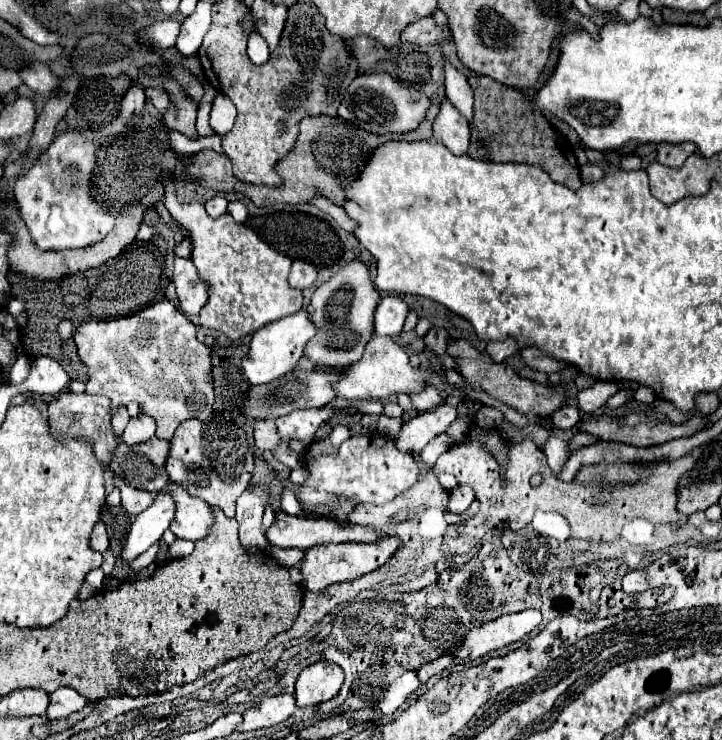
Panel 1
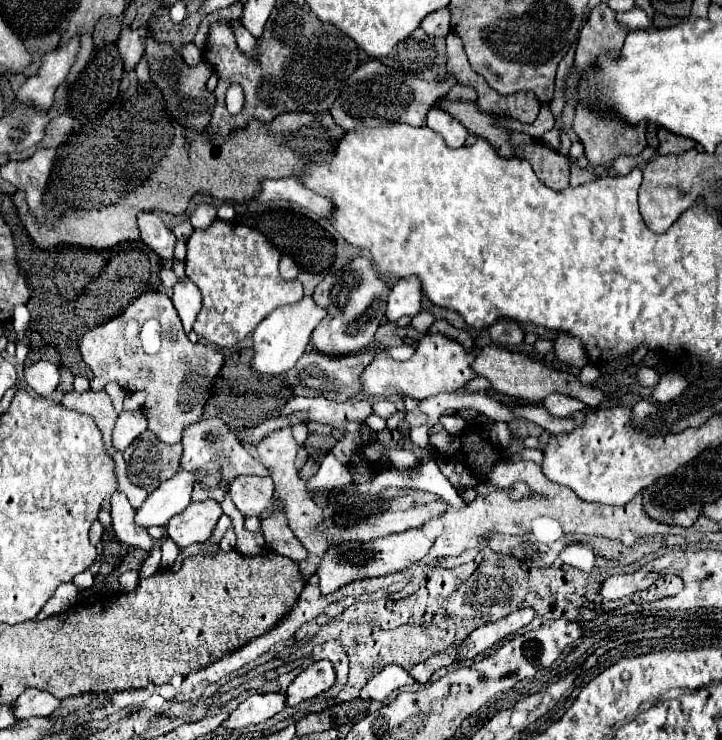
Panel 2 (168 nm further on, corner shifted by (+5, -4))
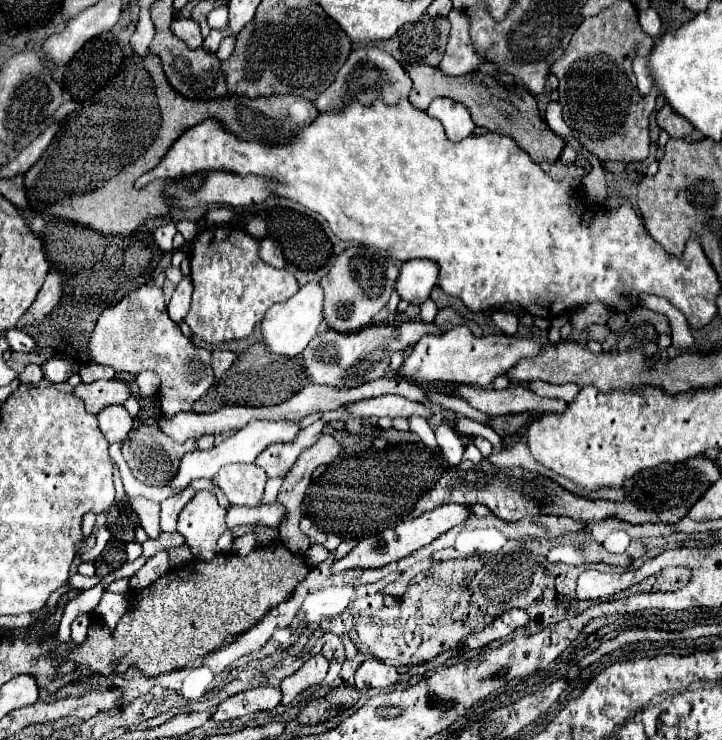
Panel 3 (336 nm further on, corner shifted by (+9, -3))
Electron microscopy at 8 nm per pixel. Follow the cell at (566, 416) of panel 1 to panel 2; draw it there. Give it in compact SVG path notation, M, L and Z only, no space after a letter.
M549 394L543 402L543 406L547 408L549 414L553 414L555 418L565 418L577 410L585 410L583 402L575 400L575 398L569 398L569 396L563 396L563 394Z

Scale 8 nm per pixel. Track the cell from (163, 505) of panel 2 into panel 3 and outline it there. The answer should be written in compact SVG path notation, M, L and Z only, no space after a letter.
M253 419L249 421L243 429L233 431L229 437L225 437L221 443L217 443L211 449L205 451L191 451L181 459L181 469L175 475L175 479L169 483L171 487L177 489L185 489L193 479L213 479L217 475L217 471L227 465L227 463L253 463L257 459L257 455L267 449L273 443L287 443L293 441L297 437L297 433L301 431L299 421L267 421L267 419Z

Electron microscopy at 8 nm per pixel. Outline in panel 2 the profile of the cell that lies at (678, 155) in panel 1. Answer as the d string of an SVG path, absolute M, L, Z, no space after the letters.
M659 130L657 138L659 138L659 148L657 148L657 152L663 154L663 156L665 156L665 154L675 154L675 156L679 156L679 154L683 154L683 152L695 148L695 140L683 138L683 136L677 136L677 134L671 134L671 132L667 132L667 130Z

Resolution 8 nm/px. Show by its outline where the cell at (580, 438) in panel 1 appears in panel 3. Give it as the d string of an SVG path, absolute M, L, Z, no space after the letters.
M429 392L427 400L441 405L443 409L451 409L451 411L455 411L455 413L459 413L459 415L465 415L465 417L469 417L469 419L473 419L473 421L479 421L479 423L483 423L483 425L485 425L487 419L489 419L489 415L485 415L485 413L473 409L467 401L463 401L463 399L459 399L459 397L449 397L449 395L439 395L437 392Z

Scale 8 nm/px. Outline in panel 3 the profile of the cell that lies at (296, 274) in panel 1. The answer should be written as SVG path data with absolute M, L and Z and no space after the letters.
M269 237L261 239L261 243L259 243L259 257L261 257L265 263L277 267L277 269L281 269L281 267L285 265L285 259L283 259L281 249L279 249L279 247L275 245L275 241L271 241Z

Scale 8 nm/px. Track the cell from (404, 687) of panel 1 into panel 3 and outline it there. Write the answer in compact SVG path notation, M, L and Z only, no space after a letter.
M375 659L363 661L359 665L359 669L355 671L355 687L357 689L365 689L365 687L385 689L385 687L397 685L401 681L405 681L405 675L401 675L395 667L389 667Z

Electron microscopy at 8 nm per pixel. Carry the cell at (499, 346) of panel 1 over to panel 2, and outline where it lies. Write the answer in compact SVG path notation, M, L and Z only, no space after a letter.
M501 320L489 326L489 336L493 340L493 344L503 346L503 348L515 348L523 342L523 328L515 322L509 320Z

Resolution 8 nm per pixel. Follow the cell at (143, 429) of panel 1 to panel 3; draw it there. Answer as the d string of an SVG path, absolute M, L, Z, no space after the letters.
M109 405L101 413L97 413L97 421L103 437L109 443L121 443L133 429L133 419L121 405Z

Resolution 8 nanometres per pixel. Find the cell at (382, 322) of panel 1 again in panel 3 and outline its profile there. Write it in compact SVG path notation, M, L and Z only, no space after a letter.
M415 259L415 261L405 261L401 265L401 273L397 279L397 291L399 297L421 305L431 289L437 285L437 277L439 277L439 265L435 265L433 261L423 261L423 259Z

